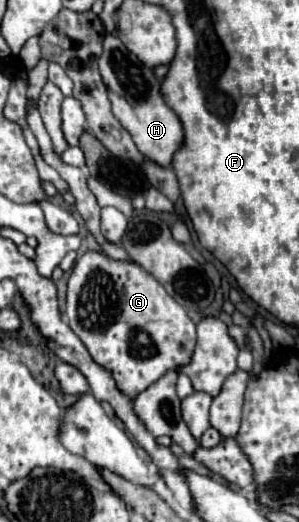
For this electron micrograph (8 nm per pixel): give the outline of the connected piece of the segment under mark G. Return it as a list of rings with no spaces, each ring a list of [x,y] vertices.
[[[87,251],[73,267],[67,285],[67,323],[83,341],[93,361],[111,373],[117,389],[129,399],[135,399],[167,371],[185,367],[195,349],[195,323],[187,317],[185,307],[181,307],[143,267],[115,261],[101,251]]]

